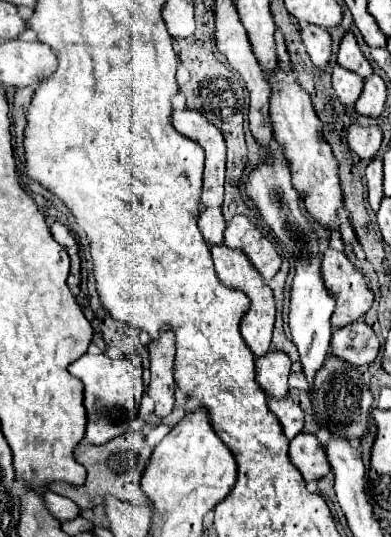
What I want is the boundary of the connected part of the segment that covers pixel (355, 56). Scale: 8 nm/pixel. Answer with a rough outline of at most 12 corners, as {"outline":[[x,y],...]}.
{"outline":[[352,31],[344,33],[338,63],[360,77],[372,67]]}

